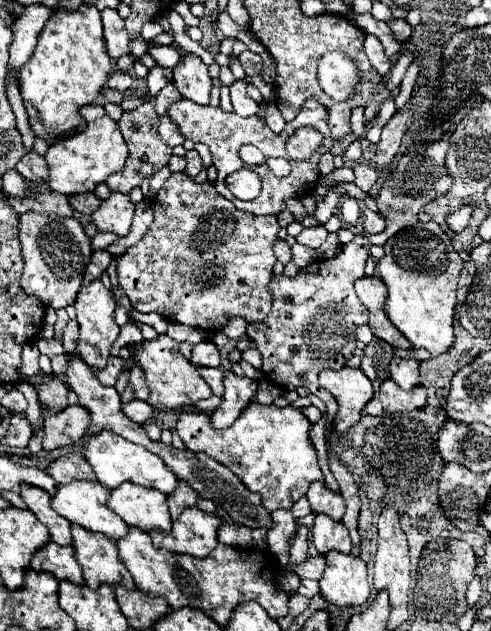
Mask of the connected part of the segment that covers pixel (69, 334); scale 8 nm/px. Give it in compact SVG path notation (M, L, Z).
M69 321L67 323L67 329L63 333L63 347L65 351L75 351L77 347L77 339L79 339L79 327L77 327L77 321Z

